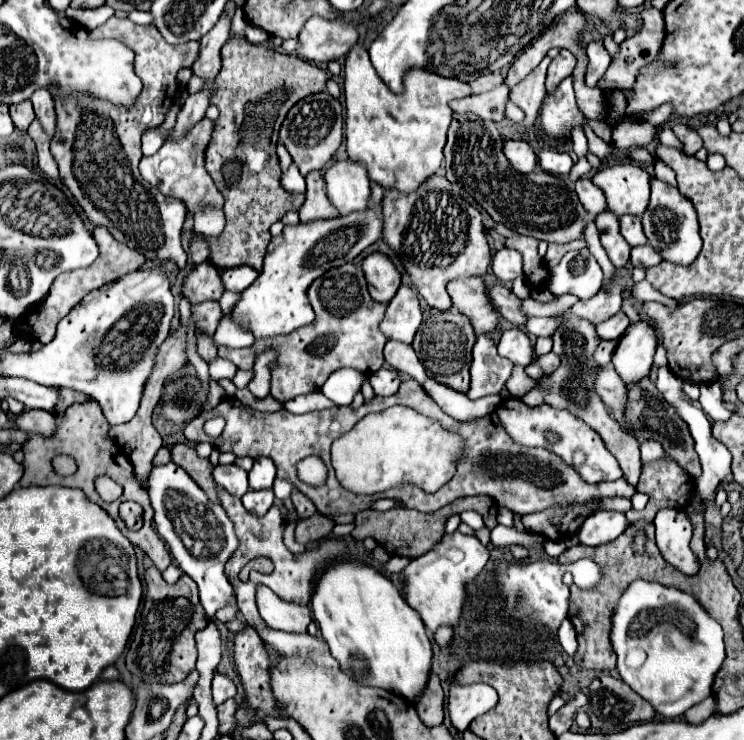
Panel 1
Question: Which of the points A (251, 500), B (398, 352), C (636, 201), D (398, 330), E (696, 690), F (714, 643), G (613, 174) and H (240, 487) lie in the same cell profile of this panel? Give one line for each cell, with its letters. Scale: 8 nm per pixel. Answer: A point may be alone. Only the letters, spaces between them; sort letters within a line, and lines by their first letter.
A
B
C G
D
E F
H

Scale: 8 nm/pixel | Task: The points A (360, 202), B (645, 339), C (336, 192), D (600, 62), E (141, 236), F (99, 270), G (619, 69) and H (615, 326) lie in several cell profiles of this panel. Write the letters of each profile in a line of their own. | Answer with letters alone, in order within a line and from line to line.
A C
B
D
E
F
G
H

